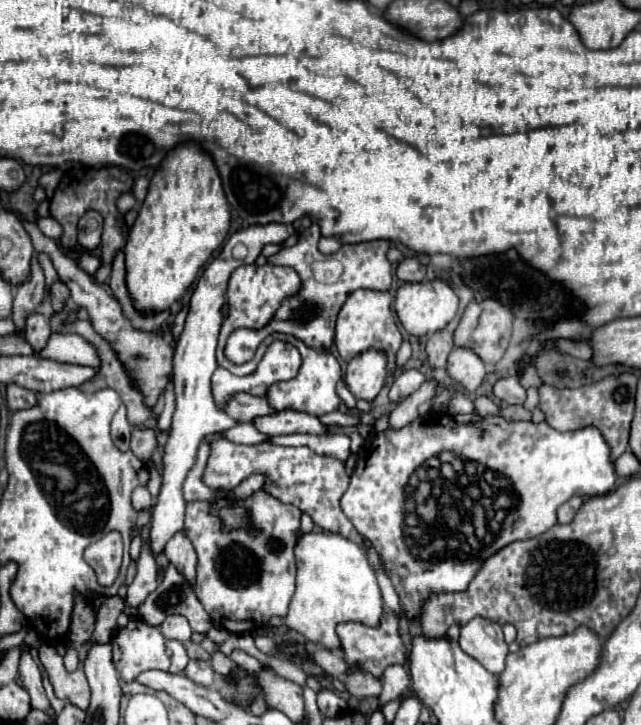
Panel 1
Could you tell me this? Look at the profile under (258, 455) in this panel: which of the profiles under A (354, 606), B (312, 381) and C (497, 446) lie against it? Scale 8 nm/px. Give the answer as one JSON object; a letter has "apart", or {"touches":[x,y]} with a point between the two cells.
{"A":{"touches":[340,534]},"B":"apart","C":{"touches":[345,514]}}

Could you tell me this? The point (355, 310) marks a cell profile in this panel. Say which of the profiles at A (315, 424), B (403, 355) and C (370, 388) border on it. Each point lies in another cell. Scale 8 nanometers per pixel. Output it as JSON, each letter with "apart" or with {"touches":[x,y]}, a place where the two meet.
{"A":"apart","B":{"touches":[395,354]},"C":{"touches":[374,348]}}

